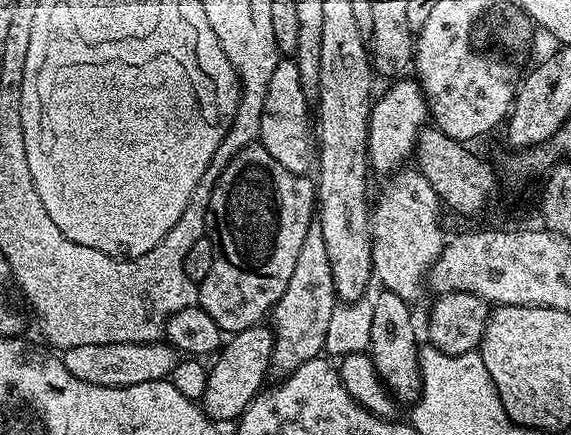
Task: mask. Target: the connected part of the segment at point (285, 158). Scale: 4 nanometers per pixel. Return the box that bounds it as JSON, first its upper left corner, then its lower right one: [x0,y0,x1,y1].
[258,61,314,175]

